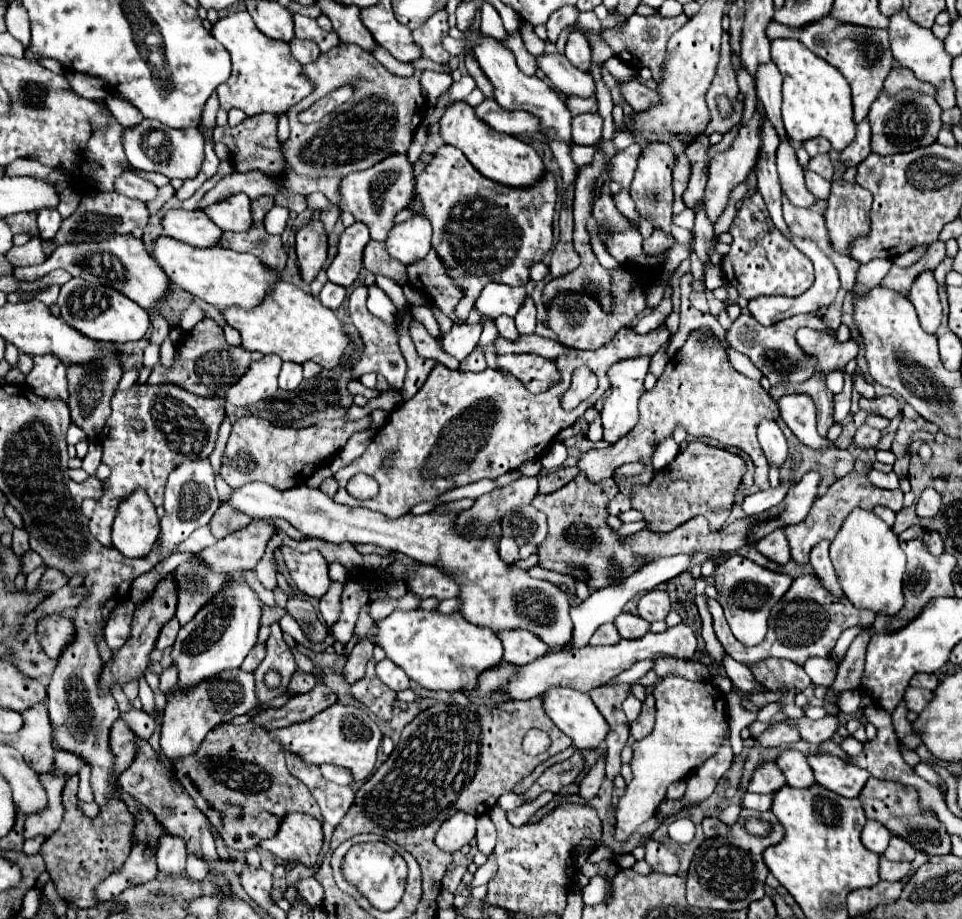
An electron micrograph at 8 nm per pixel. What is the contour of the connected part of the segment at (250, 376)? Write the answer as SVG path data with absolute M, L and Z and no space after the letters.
M268 354L252 362L244 376L234 386L230 386L226 400L232 402L234 406L246 406L262 398L274 396L274 392L278 390L280 366L282 360L276 354Z

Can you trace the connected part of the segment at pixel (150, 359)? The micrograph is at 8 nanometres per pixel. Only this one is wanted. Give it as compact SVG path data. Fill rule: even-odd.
M148 344L143 351L143 365L149 368L153 368L154 364L159 361L160 346L155 344Z

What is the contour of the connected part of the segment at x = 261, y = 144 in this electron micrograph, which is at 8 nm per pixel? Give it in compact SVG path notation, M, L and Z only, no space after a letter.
M258 114L246 118L238 126L218 126L214 130L214 142L224 142L230 148L232 162L236 164L236 172L250 172L250 170L262 170L270 176L278 176L284 170L284 158L280 152L280 144L276 138L276 116L272 114Z

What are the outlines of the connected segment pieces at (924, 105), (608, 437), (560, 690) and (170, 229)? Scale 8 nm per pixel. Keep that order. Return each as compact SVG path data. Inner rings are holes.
M882 92L868 114L872 126L872 152L888 156L932 144L942 128L940 114L942 110L932 96L908 96L908 92L900 92L900 96L888 96Z
M632 358L632 360L622 360L620 364L614 364L608 370L612 390L610 390L610 396L606 398L606 402L604 402L602 410L600 410L602 426L604 426L604 442L614 444L622 436L626 436L626 432L632 430L632 426L638 422L638 398L644 392L642 384L644 384L648 366L650 366L648 358Z
M554 686L550 688L544 696L542 696L542 708L544 712L554 720L554 724L572 738L576 748L596 748L606 732L608 732L608 724L606 720L600 716L598 708L592 704L592 698L576 688L564 688L564 686Z
M168 210L162 218L162 230L166 236L198 248L216 246L222 236L222 230L216 228L216 224L212 224L202 210Z

